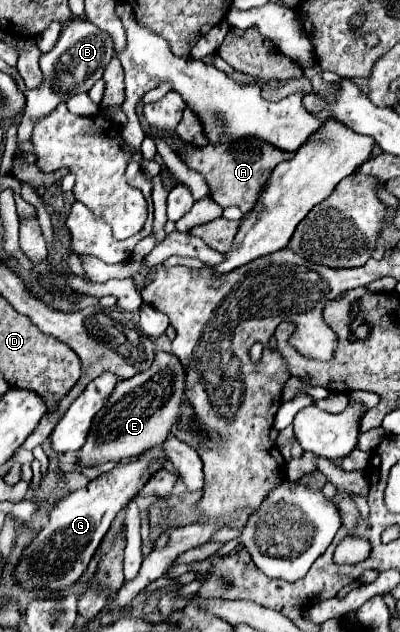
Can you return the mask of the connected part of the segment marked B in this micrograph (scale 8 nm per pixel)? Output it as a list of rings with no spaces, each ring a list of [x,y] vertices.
[[[75,18],[73,22],[69,22],[63,28],[55,48],[51,52],[43,54],[39,60],[41,72],[43,72],[41,86],[25,92],[27,106],[23,110],[21,124],[17,130],[17,144],[29,142],[31,128],[35,128],[35,122],[39,122],[39,118],[45,118],[47,114],[51,114],[51,110],[55,110],[55,106],[59,106],[59,102],[67,102],[71,96],[87,92],[103,76],[103,70],[111,58],[113,58],[113,40],[107,32],[99,30],[97,26],[93,26],[87,20]]]

